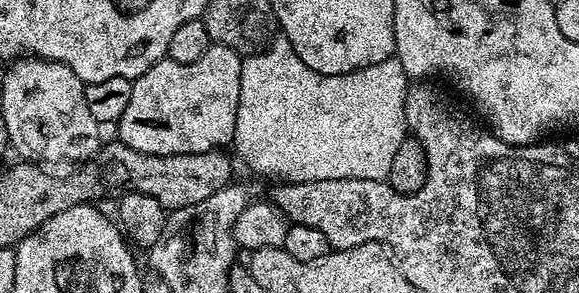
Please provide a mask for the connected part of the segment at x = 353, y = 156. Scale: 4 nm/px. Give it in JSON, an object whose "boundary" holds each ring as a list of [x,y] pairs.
{"boundary":[[[276,40],[267,48],[249,54],[242,61],[242,84],[238,92],[238,116],[234,124],[234,136],[231,145],[236,146],[240,158],[256,174],[273,174],[284,182],[313,182],[314,180],[342,180],[343,178],[361,178],[375,182],[387,179],[390,164],[398,152],[398,144],[402,144],[409,133],[404,101],[408,95],[410,79],[402,64],[394,56],[382,60],[382,64],[367,66],[361,70],[351,70],[349,74],[319,74],[314,68],[306,68],[294,48],[286,40]]]}

